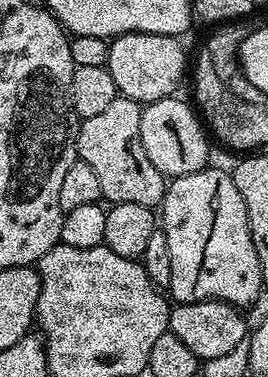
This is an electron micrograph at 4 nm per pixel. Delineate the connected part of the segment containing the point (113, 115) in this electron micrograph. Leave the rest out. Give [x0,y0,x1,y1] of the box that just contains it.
[76,95,166,207]

